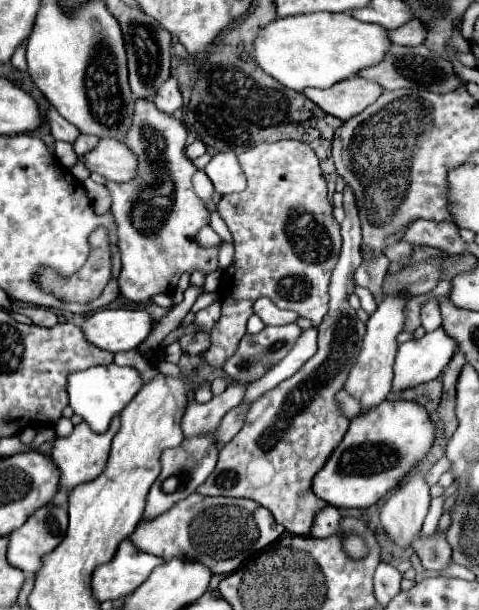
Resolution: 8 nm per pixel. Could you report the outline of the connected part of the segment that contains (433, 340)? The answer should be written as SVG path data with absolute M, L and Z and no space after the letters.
M443 327L425 333L421 339L411 339L399 345L395 357L393 389L403 391L407 387L427 383L443 373L459 345L449 337Z

